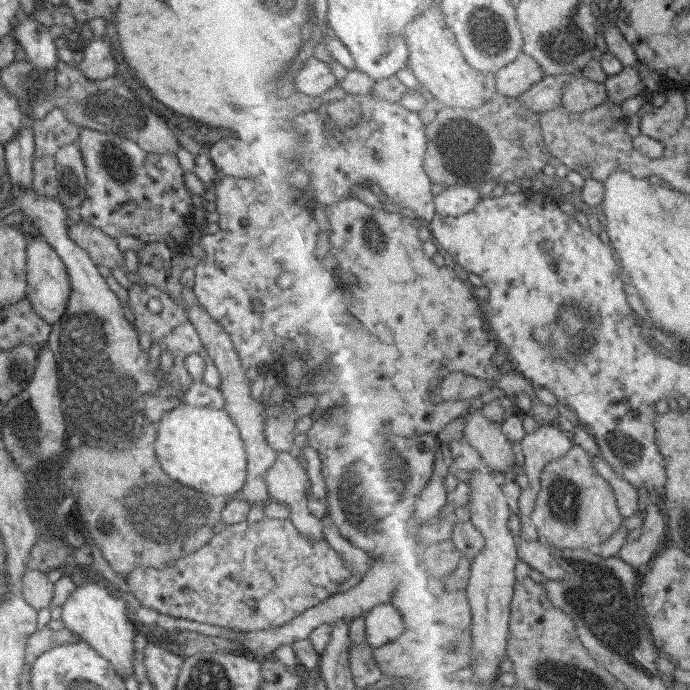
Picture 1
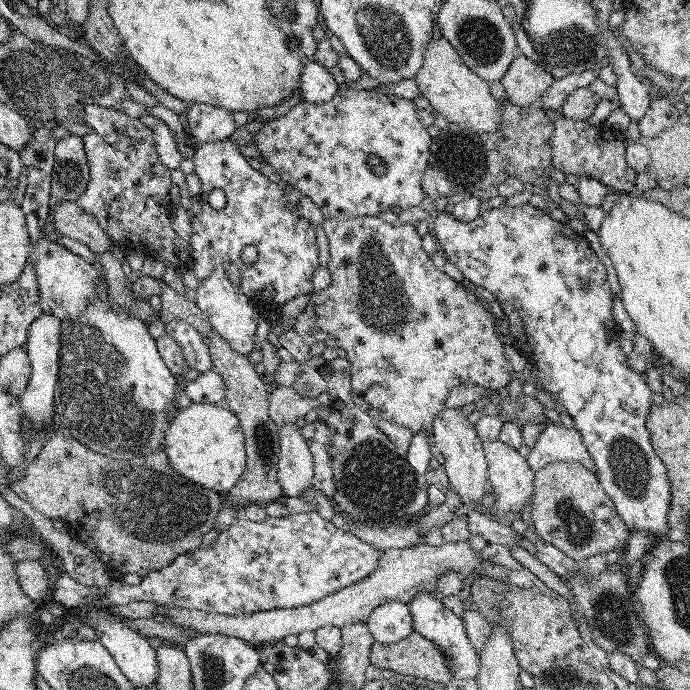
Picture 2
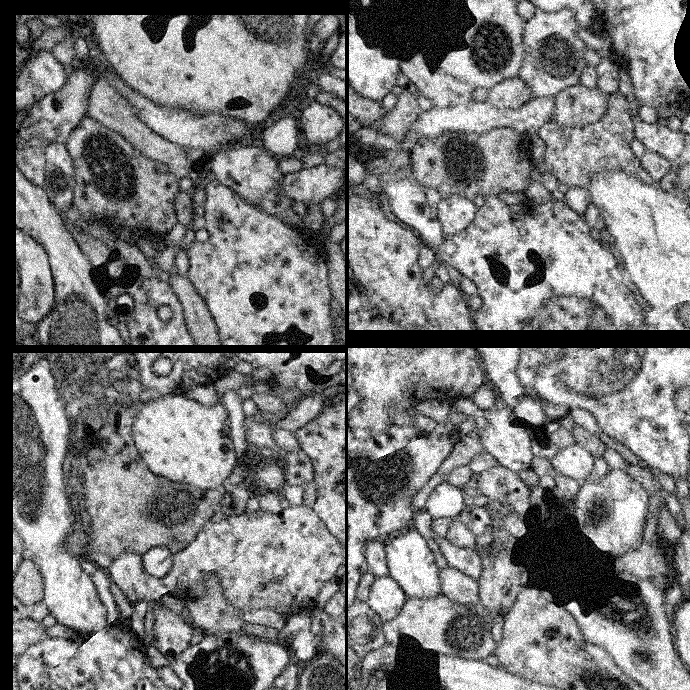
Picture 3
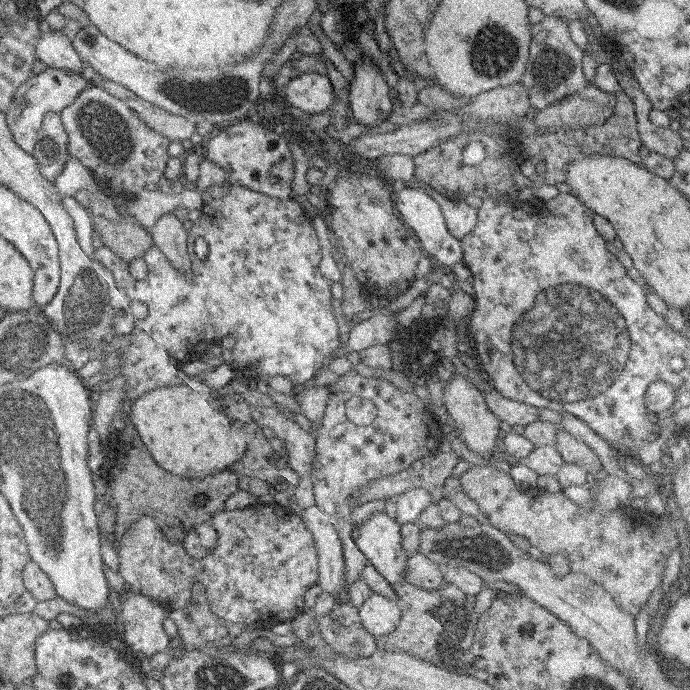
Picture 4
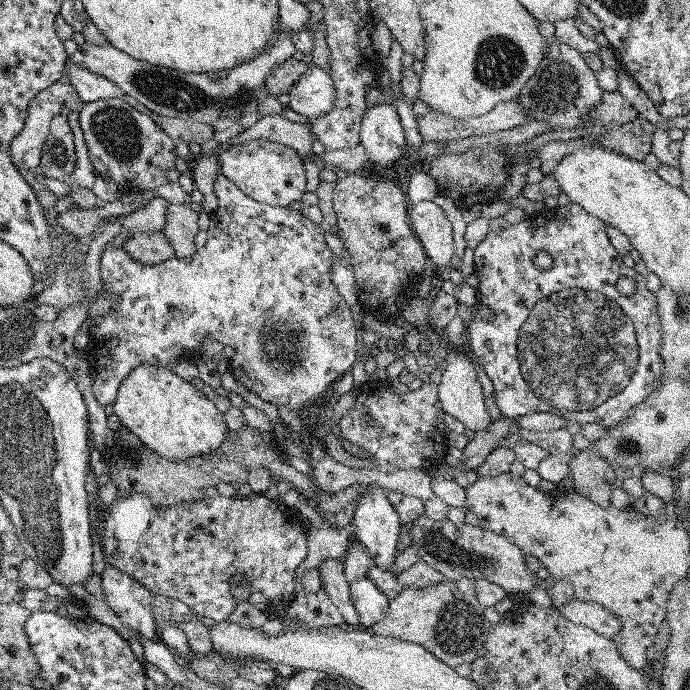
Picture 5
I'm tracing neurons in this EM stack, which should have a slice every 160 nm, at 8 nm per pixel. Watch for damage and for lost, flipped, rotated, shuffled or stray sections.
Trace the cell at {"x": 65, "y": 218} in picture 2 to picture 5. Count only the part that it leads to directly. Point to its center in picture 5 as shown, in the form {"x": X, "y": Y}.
{"x": 148, "y": 248}

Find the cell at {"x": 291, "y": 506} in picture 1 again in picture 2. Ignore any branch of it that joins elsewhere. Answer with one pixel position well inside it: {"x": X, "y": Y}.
{"x": 294, "y": 476}

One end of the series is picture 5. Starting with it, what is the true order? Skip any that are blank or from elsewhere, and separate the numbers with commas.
5, 4, 3, 1, 2

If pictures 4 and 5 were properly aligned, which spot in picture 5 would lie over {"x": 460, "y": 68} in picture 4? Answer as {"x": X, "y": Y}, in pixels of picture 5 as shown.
{"x": 469, "y": 77}

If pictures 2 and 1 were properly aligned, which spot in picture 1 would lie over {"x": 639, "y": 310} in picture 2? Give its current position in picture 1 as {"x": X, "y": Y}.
{"x": 639, "y": 302}

